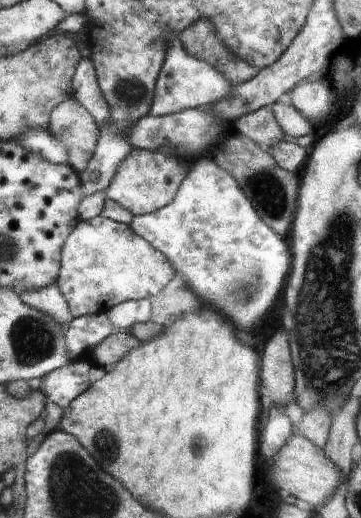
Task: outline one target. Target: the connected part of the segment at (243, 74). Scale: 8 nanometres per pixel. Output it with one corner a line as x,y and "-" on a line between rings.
209,18
193,22
178,38
191,56
213,64
233,86
247,83
258,76
258,69
253,64
247,64
247,60
235,56
235,52
226,47
217,34
215,24
211,24

